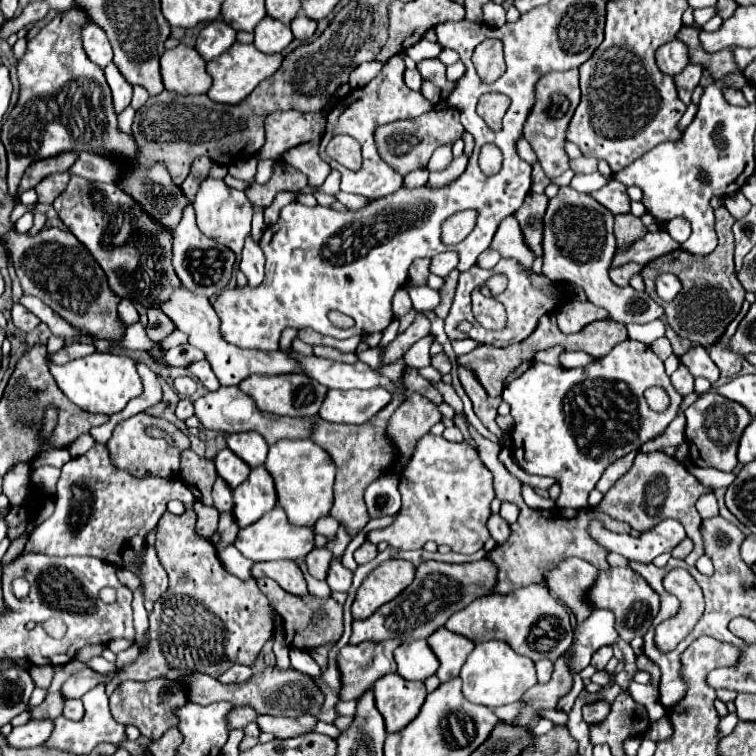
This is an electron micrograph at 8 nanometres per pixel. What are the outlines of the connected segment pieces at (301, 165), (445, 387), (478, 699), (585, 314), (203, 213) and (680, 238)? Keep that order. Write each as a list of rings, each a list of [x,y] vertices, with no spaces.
[[[319,142],[317,144],[303,144],[299,148],[291,148],[291,152],[283,154],[283,160],[291,162],[291,166],[299,168],[301,172],[305,172],[309,176],[311,186],[321,184],[327,178],[327,174],[331,172],[329,164],[317,156],[317,146],[319,146]]]
[[[431,382],[431,384],[441,392],[441,396],[445,398],[445,402],[447,402],[457,414],[463,412],[463,402],[461,402],[461,398],[457,396],[457,392],[453,390],[451,384],[443,384],[443,382]]]
[[[491,640],[475,644],[473,652],[467,656],[467,662],[461,668],[463,694],[473,704],[483,704],[489,708],[505,706],[523,698],[523,694],[535,686],[535,664],[527,658],[511,650],[511,646],[503,640]]]
[[[569,300],[563,308],[557,310],[557,324],[563,332],[579,332],[593,320],[603,320],[609,314],[605,308],[597,308],[591,302],[575,302]]]
[[[207,178],[201,182],[193,206],[195,206],[199,230],[203,230],[203,234],[207,238],[231,248],[235,254],[239,254],[243,250],[245,238],[251,232],[251,216],[253,216],[253,204],[245,196],[245,192],[229,188],[223,180]]]
[[[683,218],[671,220],[671,222],[667,224],[667,230],[669,230],[671,238],[677,240],[679,244],[683,244],[683,242],[689,238],[689,234],[691,234],[691,226],[689,226],[687,220],[683,220]]]

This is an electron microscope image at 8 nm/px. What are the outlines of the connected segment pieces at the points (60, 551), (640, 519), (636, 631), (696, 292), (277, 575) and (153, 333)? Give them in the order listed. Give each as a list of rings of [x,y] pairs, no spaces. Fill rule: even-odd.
[[[95,444],[89,452],[79,458],[71,458],[61,468],[55,512],[49,520],[37,526],[23,552],[41,552],[47,556],[97,556],[109,564],[129,568],[139,574],[145,584],[145,608],[151,612],[153,604],[169,588],[167,572],[153,548],[147,548],[141,572],[131,568],[131,560],[135,560],[135,554],[143,550],[143,534],[149,534],[157,524],[167,510],[169,500],[181,500],[183,504],[195,502],[187,484],[175,478],[135,478],[129,472],[115,468],[105,444]],[[143,512],[151,512],[151,518],[149,514],[145,518]]]
[[[637,452],[633,466],[629,468],[627,474],[623,474],[603,496],[599,502],[599,510],[607,512],[615,520],[623,520],[631,524],[633,530],[645,532],[651,528],[651,524],[657,524],[665,516],[677,518],[687,532],[687,538],[693,540],[695,548],[693,552],[685,558],[689,566],[695,566],[697,558],[705,554],[703,550],[703,538],[701,538],[701,516],[695,508],[695,502],[701,494],[705,494],[707,488],[699,484],[699,480],[687,472],[683,464],[679,464],[673,456],[667,456],[665,452]]]
[[[609,568],[607,572],[599,572],[597,584],[589,592],[589,602],[597,608],[611,608],[615,612],[619,636],[627,642],[631,642],[635,636],[645,636],[661,606],[659,594],[631,568]]]
[[[719,206],[715,210],[715,220],[717,220],[715,228],[717,228],[719,244],[711,254],[695,256],[695,254],[689,254],[689,252],[683,252],[683,250],[673,250],[671,254],[665,254],[657,260],[651,260],[641,270],[641,276],[645,280],[645,292],[651,294],[655,300],[659,300],[657,294],[655,294],[655,276],[657,274],[673,272],[681,278],[681,282],[683,282],[681,294],[673,302],[661,302],[661,306],[665,310],[665,320],[667,320],[667,324],[671,324],[671,328],[681,338],[687,338],[687,340],[697,342],[701,346],[717,342],[717,338],[723,334],[725,326],[741,310],[741,304],[743,304],[743,298],[745,298],[745,290],[741,288],[741,284],[735,276],[735,268],[733,268],[731,226],[735,224],[735,218],[729,214],[729,210],[725,206]]]
[[[257,562],[251,569],[251,575],[258,579],[263,574],[271,580],[275,580],[285,592],[293,596],[307,594],[307,584],[303,580],[303,572],[295,562]]]
[[[151,308],[147,312],[147,316],[149,316],[149,322],[147,322],[147,334],[149,334],[149,338],[163,340],[167,334],[173,332],[175,326],[171,324],[171,320],[159,308]]]

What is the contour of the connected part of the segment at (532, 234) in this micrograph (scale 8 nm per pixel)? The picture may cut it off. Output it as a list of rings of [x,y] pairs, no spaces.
[[[529,192],[527,200],[523,202],[523,208],[519,208],[519,212],[515,212],[515,218],[519,220],[525,240],[527,244],[531,244],[531,250],[535,252],[535,256],[539,256],[539,244],[541,244],[541,236],[543,236],[543,212],[547,208],[547,196],[545,194],[535,194]]]

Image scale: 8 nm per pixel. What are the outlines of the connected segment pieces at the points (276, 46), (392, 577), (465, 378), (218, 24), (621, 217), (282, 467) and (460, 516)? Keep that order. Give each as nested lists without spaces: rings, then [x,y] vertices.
[[[263,18],[255,28],[255,46],[265,54],[283,52],[293,42],[293,32],[287,24],[275,20],[275,18]]]
[[[387,560],[379,564],[359,586],[351,614],[355,620],[369,618],[379,606],[393,600],[401,590],[405,590],[415,576],[415,566],[407,560]]]
[[[459,366],[457,372],[459,372],[459,380],[461,380],[461,384],[463,384],[467,396],[469,396],[471,402],[473,402],[473,410],[475,410],[477,418],[483,422],[483,426],[489,428],[499,439],[505,438],[511,441],[510,433],[503,432],[495,421],[497,408],[499,408],[499,404],[501,404],[501,398],[491,398],[491,396],[485,392],[485,388],[479,384],[477,376],[475,376],[469,368]]]
[[[217,18],[201,30],[195,50],[209,62],[219,54],[223,54],[227,48],[231,48],[231,44],[235,42],[235,34],[237,32],[225,20]]]
[[[617,214],[615,216],[615,238],[617,238],[617,244],[629,246],[633,240],[643,236],[645,232],[647,232],[647,228],[633,214]]]
[[[279,440],[271,444],[265,468],[275,480],[279,506],[283,506],[291,524],[313,526],[317,518],[329,514],[333,504],[335,462],[313,440]]]
[[[425,434],[415,446],[409,466],[401,474],[399,492],[403,496],[403,506],[399,510],[399,516],[395,518],[395,522],[391,526],[369,532],[369,540],[373,544],[379,544],[385,540],[389,546],[393,546],[397,550],[417,550],[417,548],[423,548],[423,544],[427,540],[433,540],[437,544],[447,544],[453,552],[473,554],[473,552],[481,550],[483,544],[489,540],[487,518],[491,514],[491,510],[489,510],[491,500],[495,498],[493,476],[487,470],[487,466],[479,460],[479,454],[471,444],[449,442],[443,436]]]

